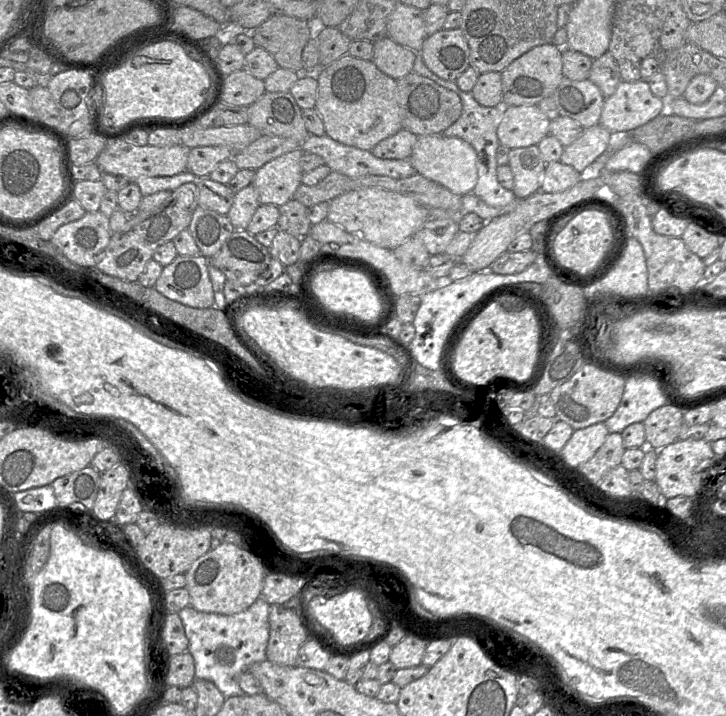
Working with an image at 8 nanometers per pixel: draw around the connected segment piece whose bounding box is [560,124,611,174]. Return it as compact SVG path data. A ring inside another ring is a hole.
M600 124L584 129L575 142L564 148L560 162L585 174L587 168L605 152L610 141L611 132Z

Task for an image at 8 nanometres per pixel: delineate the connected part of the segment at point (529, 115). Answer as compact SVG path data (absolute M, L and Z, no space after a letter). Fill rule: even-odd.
M537 105L504 107L497 137L509 149L538 145L550 134L550 123Z

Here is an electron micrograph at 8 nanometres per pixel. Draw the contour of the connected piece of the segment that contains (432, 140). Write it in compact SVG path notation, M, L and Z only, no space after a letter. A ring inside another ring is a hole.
M443 134L418 136L409 160L416 173L456 195L464 196L472 193L477 184L477 154L473 146L463 139L446 137Z

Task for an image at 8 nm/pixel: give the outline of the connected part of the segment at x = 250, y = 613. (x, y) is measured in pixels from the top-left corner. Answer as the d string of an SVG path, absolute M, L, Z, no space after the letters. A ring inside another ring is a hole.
M261 596L246 610L231 615L201 612L191 605L180 610L178 615L188 639L187 651L194 659L195 679L211 681L225 698L244 695L238 684L239 675L247 671L252 664L266 660L266 647L269 639L269 611L270 604Z

